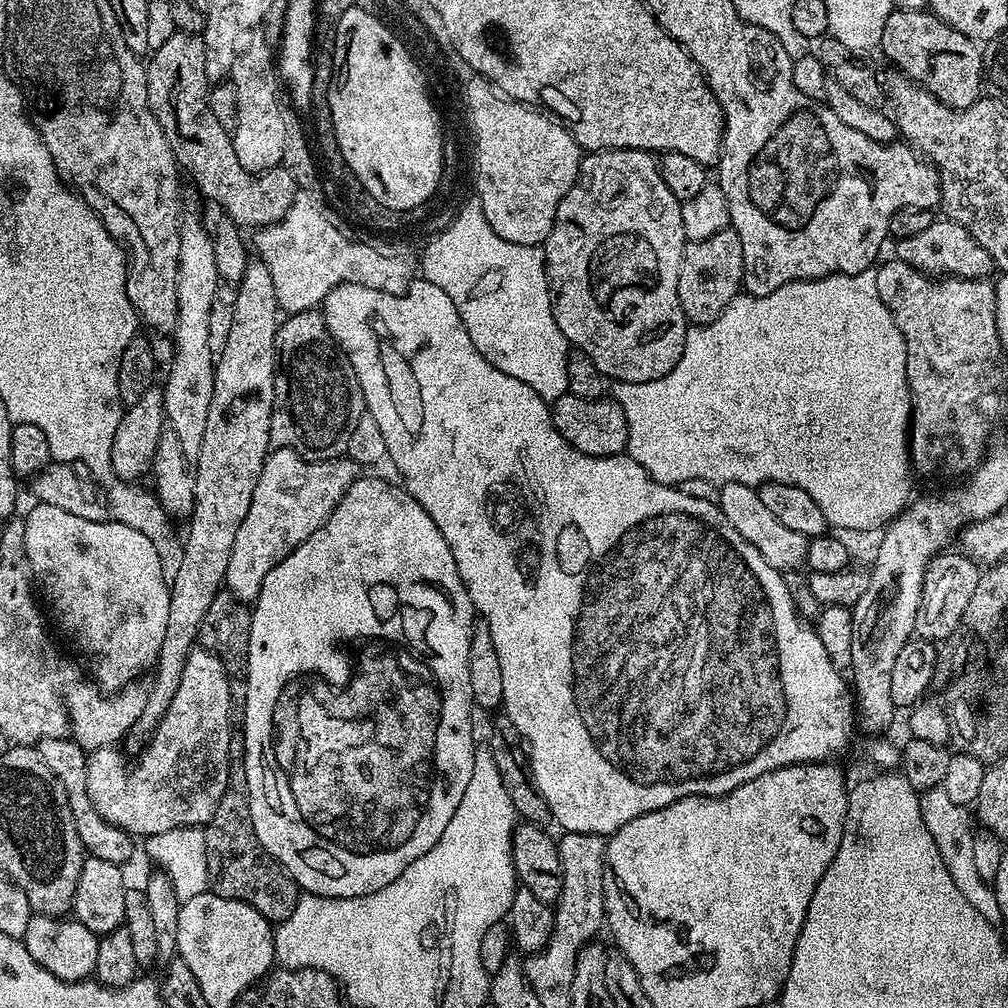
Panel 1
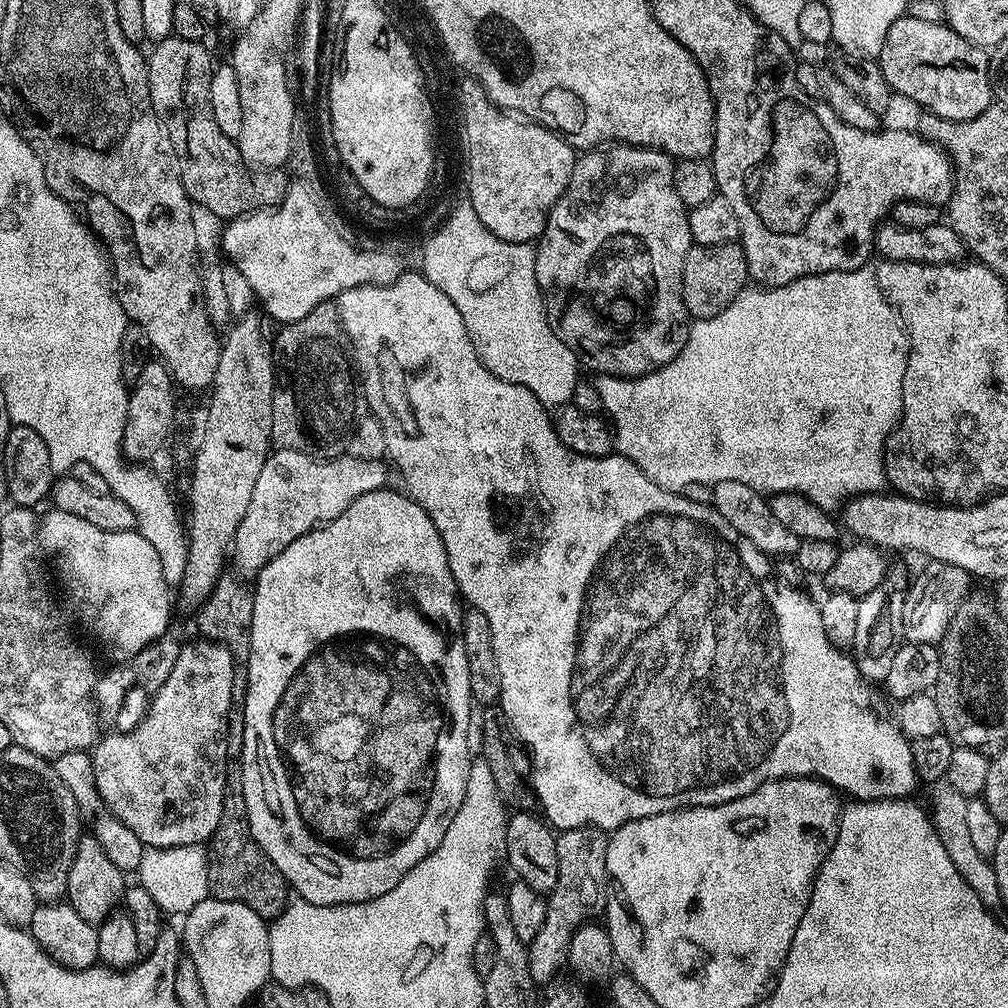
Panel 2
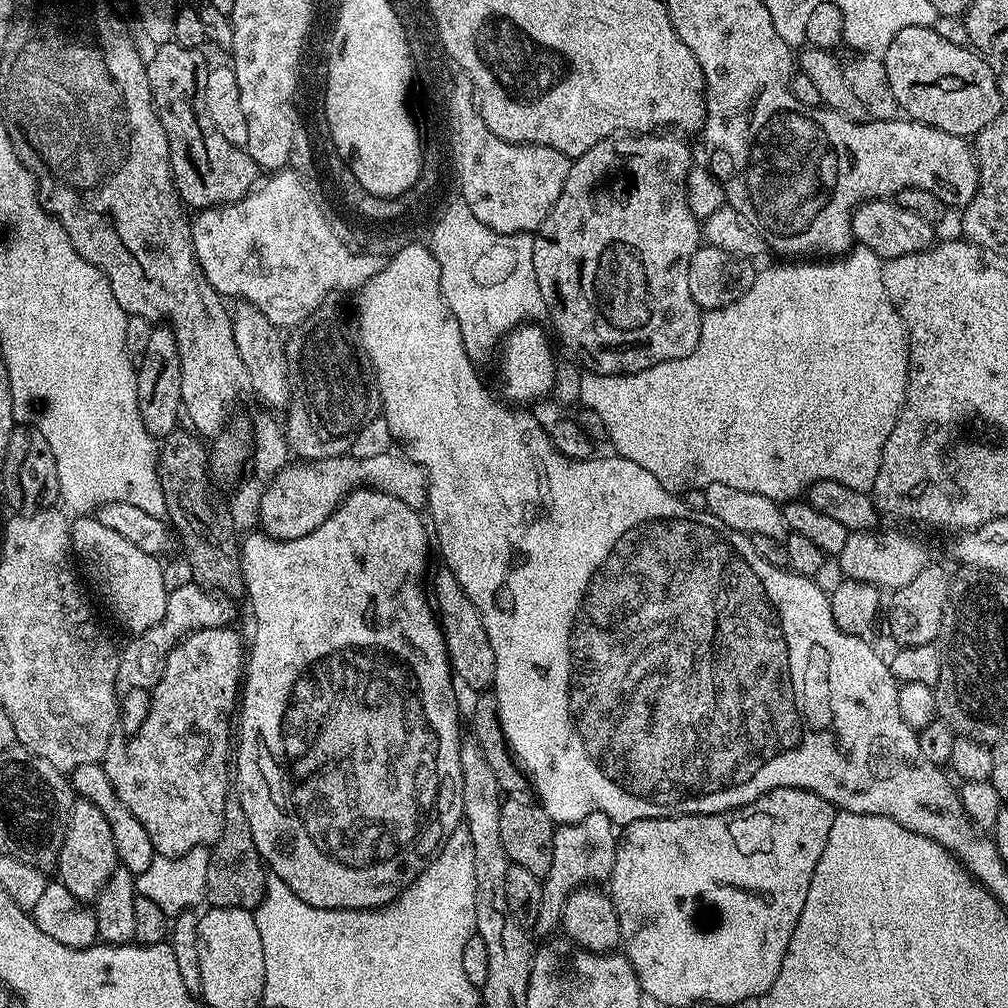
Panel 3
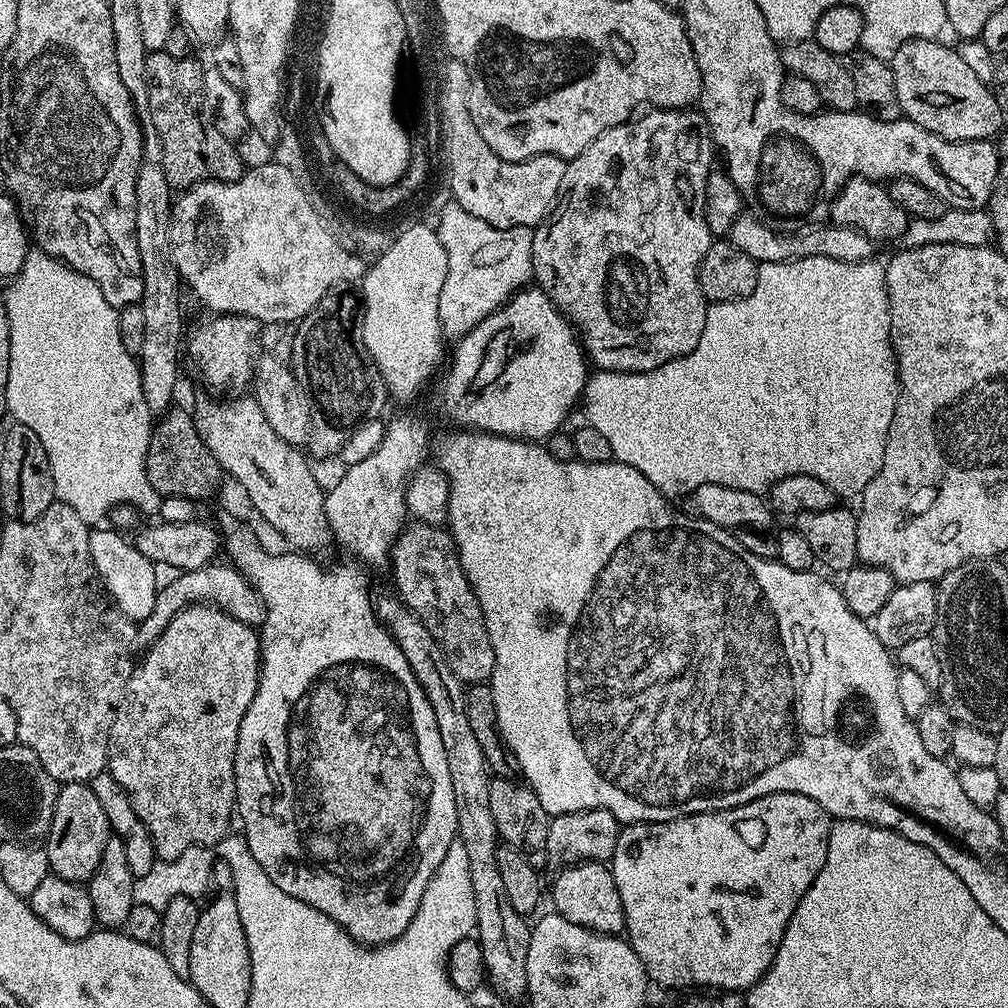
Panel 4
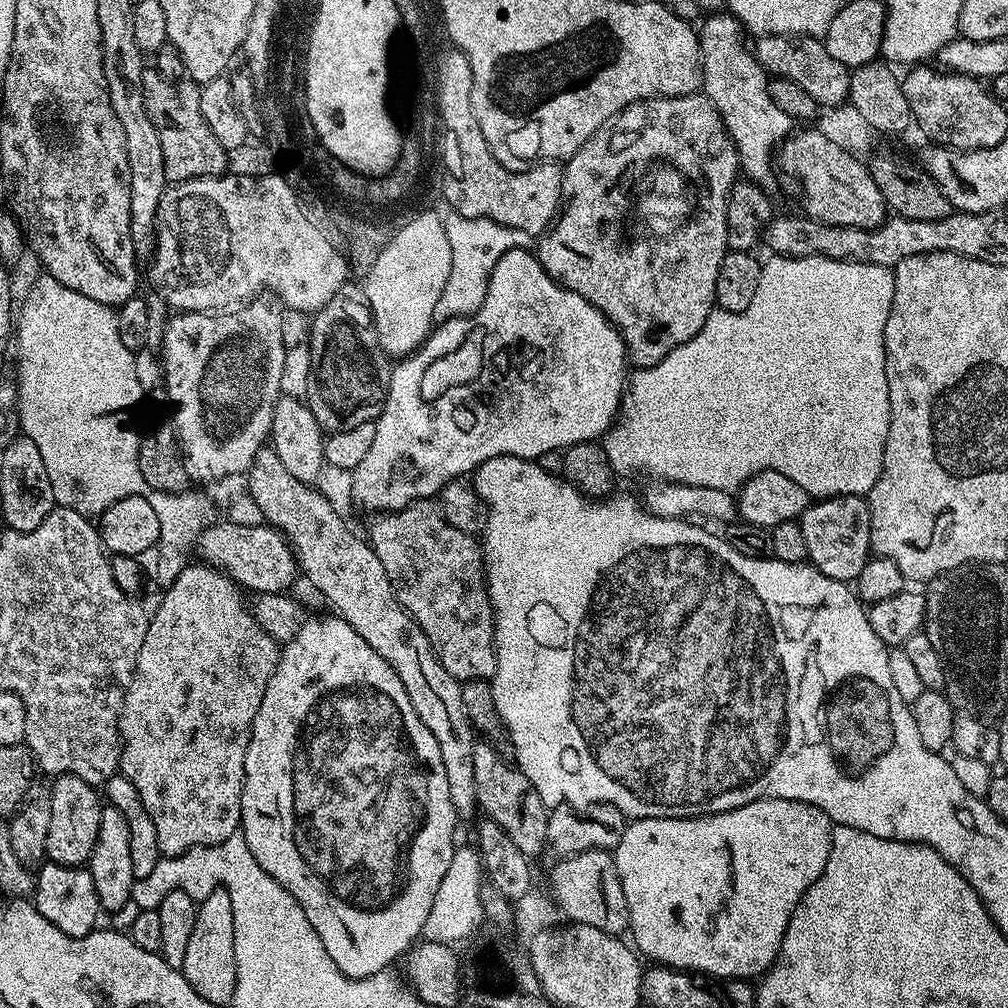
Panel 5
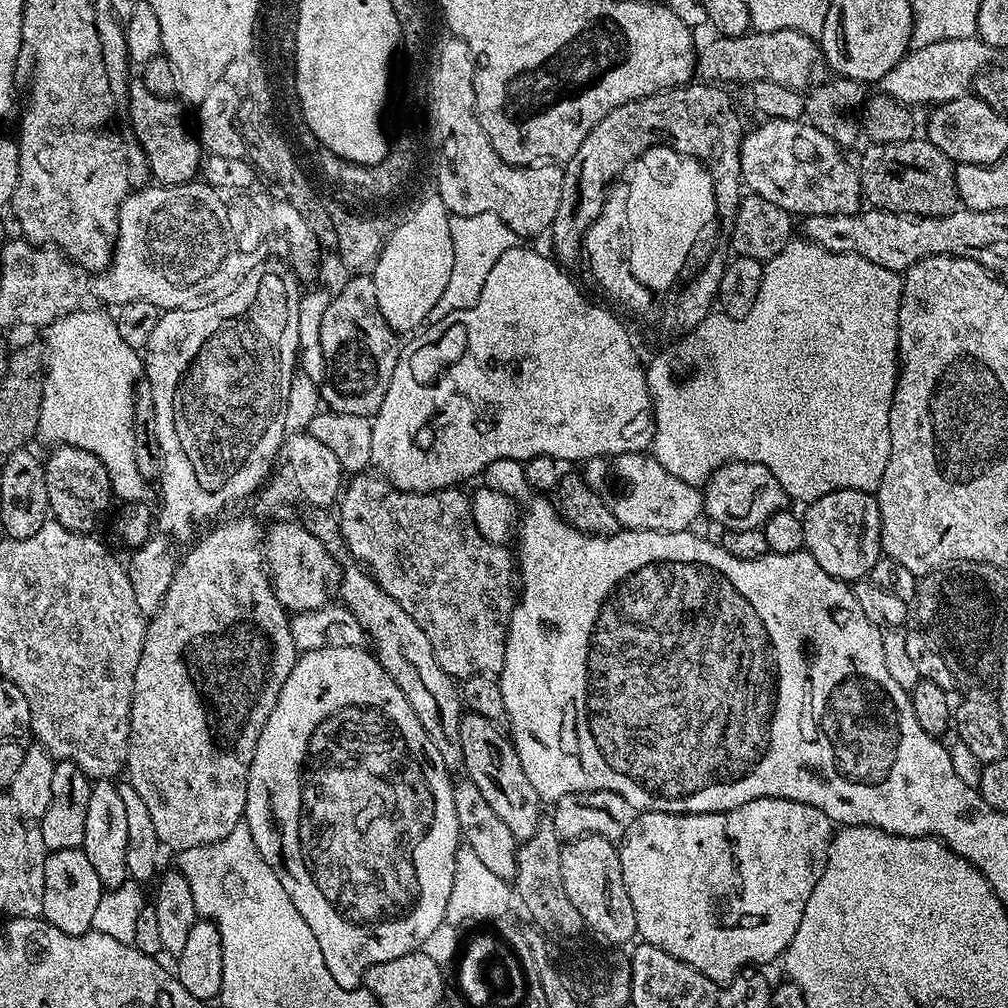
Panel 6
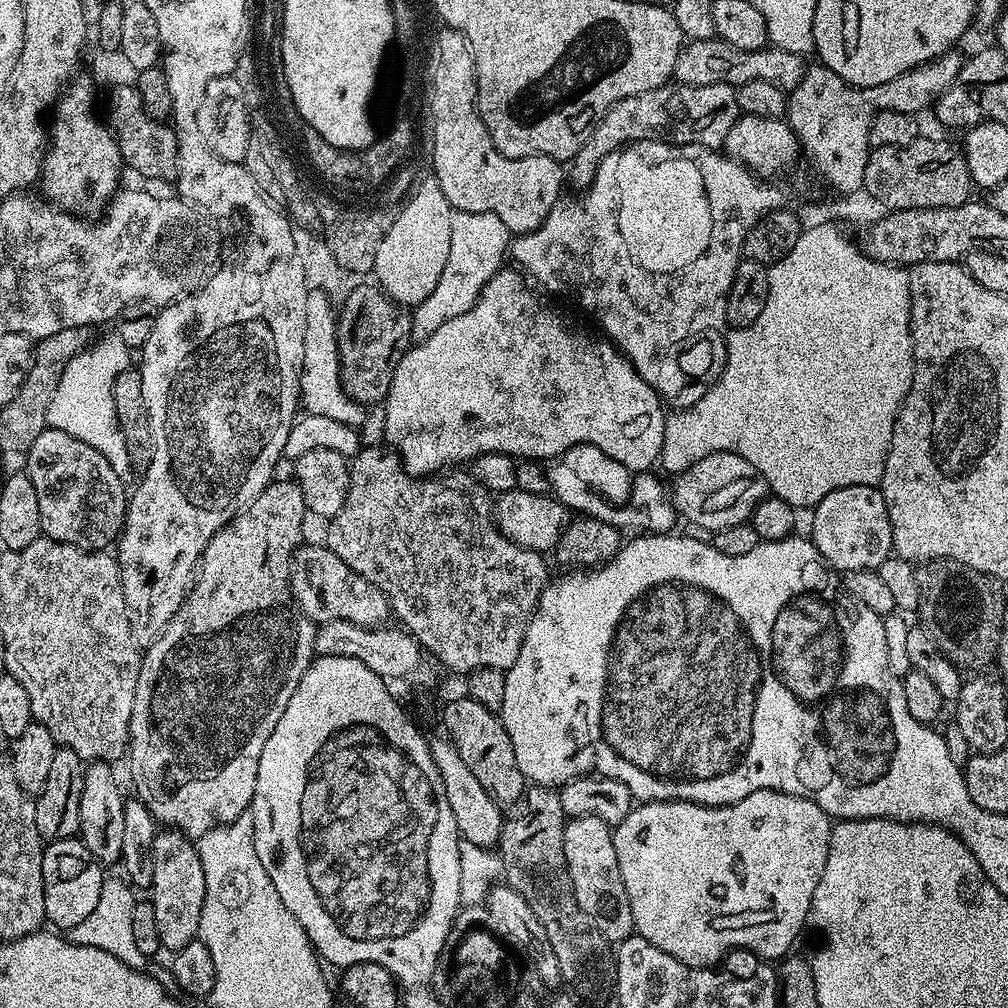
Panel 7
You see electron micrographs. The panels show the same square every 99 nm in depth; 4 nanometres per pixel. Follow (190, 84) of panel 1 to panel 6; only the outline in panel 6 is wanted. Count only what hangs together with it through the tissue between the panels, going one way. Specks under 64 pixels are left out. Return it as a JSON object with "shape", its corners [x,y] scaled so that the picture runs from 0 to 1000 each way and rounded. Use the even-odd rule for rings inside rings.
{"shape":[[[135,77],[127,84],[127,119],[131,122],[134,140],[138,142],[151,170],[150,178],[156,184],[189,183],[200,171],[200,144],[195,132],[187,128],[183,120],[180,100],[158,95],[145,89],[142,78]]]}

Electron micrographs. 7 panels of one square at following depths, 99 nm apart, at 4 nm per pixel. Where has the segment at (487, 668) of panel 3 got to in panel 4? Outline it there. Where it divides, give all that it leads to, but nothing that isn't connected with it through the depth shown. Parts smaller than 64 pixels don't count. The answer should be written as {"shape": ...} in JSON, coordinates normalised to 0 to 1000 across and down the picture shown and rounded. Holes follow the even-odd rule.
{"shape":[[[406,519],[389,543],[388,560],[396,594],[412,607],[419,621],[427,625],[448,668],[461,680],[487,676],[492,660],[490,641],[486,641],[478,601],[474,601],[474,593],[458,565],[448,529],[439,523]]]}

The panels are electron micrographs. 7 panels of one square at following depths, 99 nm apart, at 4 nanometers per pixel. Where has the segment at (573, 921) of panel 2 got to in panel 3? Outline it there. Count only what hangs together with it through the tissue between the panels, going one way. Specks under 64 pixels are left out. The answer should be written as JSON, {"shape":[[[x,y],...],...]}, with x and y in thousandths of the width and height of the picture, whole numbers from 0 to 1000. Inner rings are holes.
{"shape":[[[596,806],[581,808],[573,815],[558,817],[550,827],[550,851],[544,868],[538,873],[538,899],[534,899],[534,911],[531,924],[548,925],[556,921],[558,899],[562,899],[562,891],[570,881],[587,879],[599,875],[606,870],[609,863],[613,821],[605,811]],[[599,873],[599,874],[595,874]]]}

